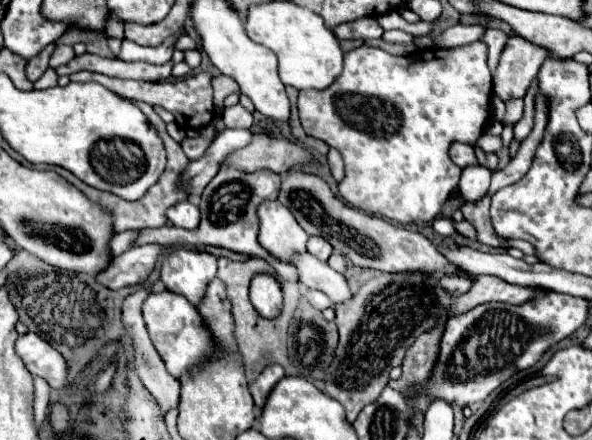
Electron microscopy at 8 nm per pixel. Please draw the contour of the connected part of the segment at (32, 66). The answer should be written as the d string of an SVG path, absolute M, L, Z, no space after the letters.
M48 44L38 56L34 56L34 58L28 60L28 64L26 64L26 78L28 78L30 82L36 82L36 80L46 72L52 50L54 50L54 44Z

